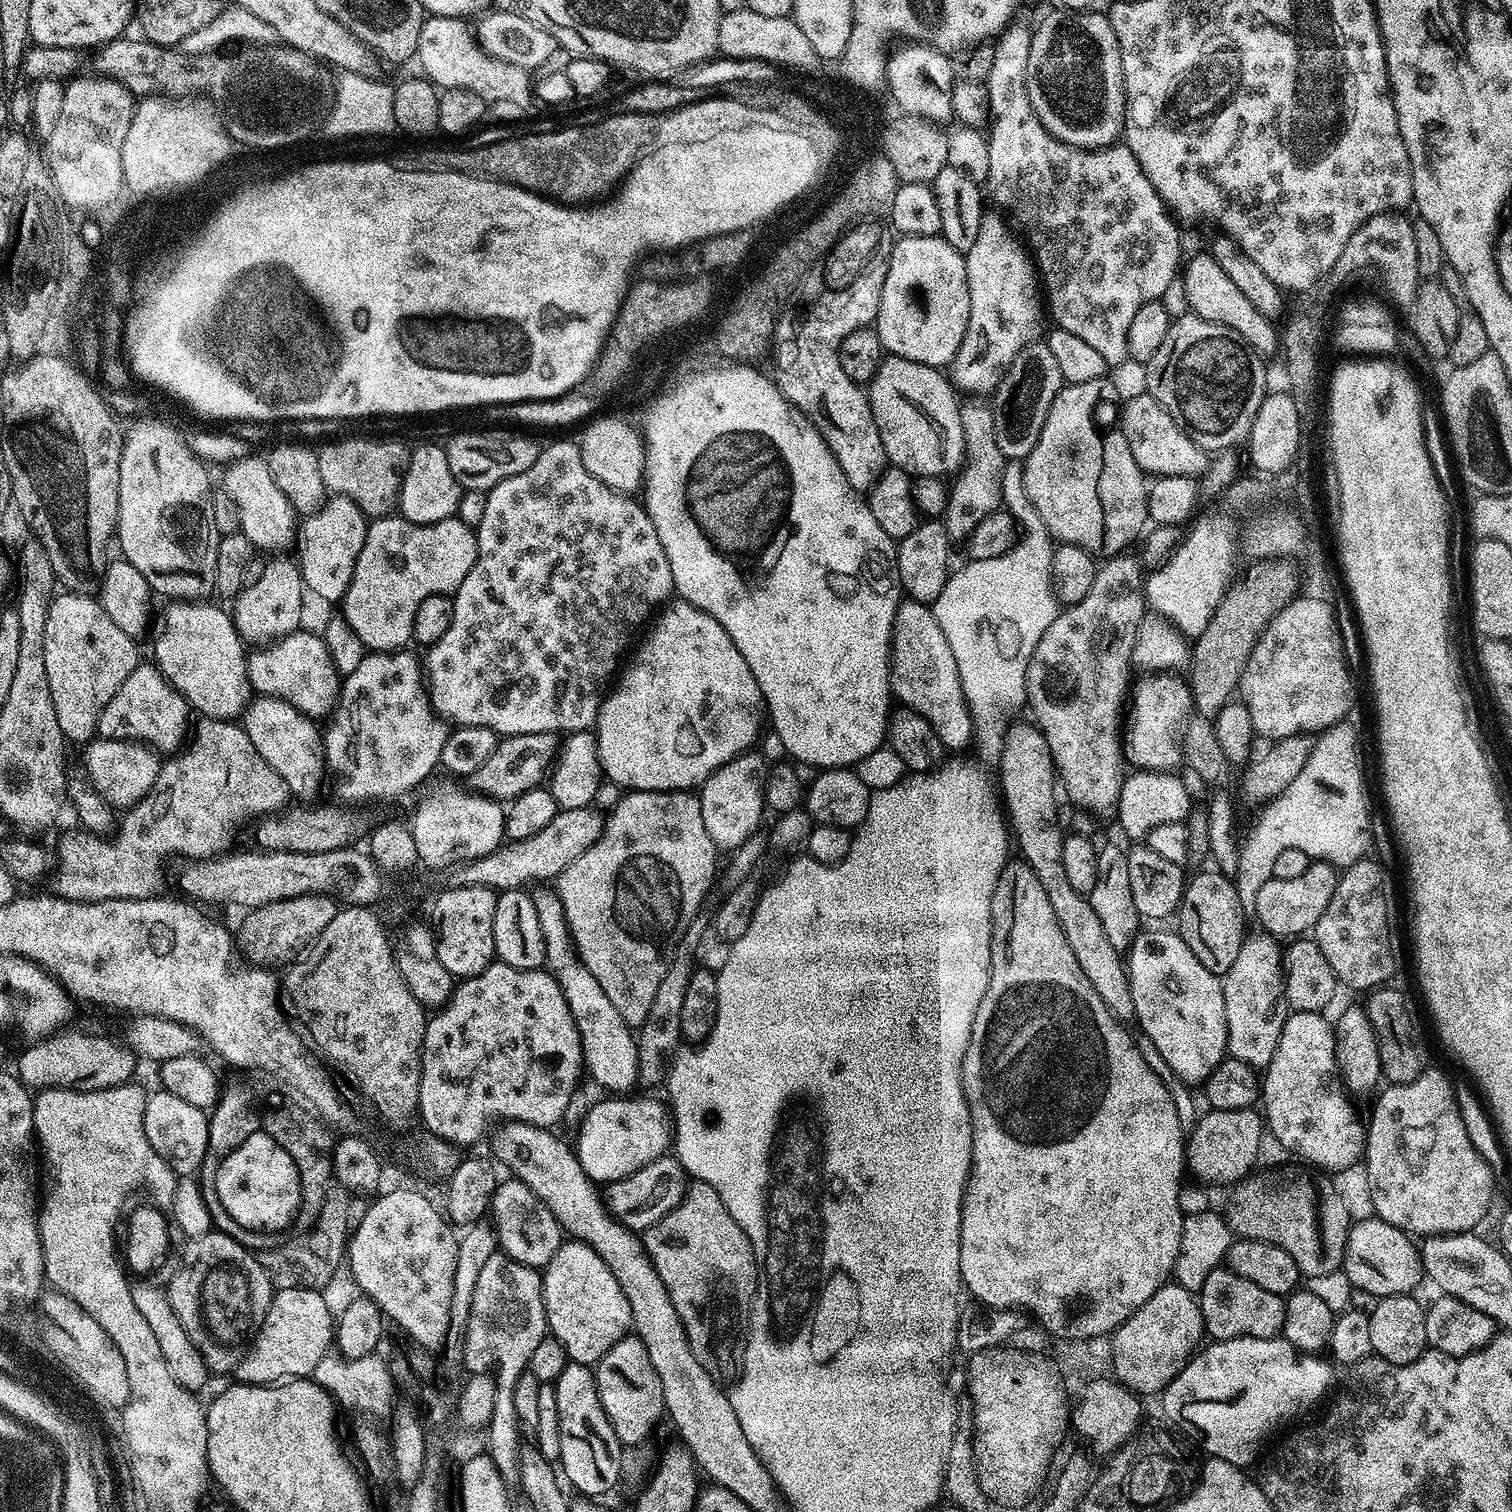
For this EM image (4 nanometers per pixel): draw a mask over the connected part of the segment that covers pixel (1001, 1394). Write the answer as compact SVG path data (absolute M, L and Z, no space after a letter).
M984 1352L982 1358L971 1362L971 1370L971 1381L977 1395L973 1458L976 1459L978 1478L984 1480L986 1494L994 1497L996 1502L1003 1502L1010 1510L1016 1510L1039 1494L1048 1471L1049 1476L1053 1471L1052 1459L1064 1435L1070 1432L1069 1389L1055 1363L1047 1355L1038 1352L1029 1352L1027 1356L1021 1352Z

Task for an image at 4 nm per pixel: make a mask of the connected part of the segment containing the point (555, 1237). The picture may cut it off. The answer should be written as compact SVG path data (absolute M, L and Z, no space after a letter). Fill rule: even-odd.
M515 1178L501 1179L492 1195L490 1220L495 1227L499 1251L514 1258L514 1262L522 1262L522 1266L530 1266L543 1270L554 1258L562 1243L560 1223L550 1214L550 1210L522 1181Z

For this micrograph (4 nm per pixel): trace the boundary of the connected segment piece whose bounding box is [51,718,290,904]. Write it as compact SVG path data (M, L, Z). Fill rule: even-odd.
M207 718L199 722L201 724L197 728L195 725L190 741L178 758L165 759L152 789L123 813L111 842L83 830L61 834L56 844L56 873L52 876L51 891L55 895L87 904L159 897L164 888L164 860L171 856L185 856L185 861L195 862L219 857L233 847L231 844L236 840L236 831L243 824L250 823L255 816L279 813L289 803L286 782L282 782L270 762L254 750L254 742L250 742L239 723Z

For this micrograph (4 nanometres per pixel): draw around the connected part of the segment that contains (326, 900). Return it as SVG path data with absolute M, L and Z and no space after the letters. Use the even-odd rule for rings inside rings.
M299 896L270 902L245 915L248 917L241 922L240 933L237 931L234 936L235 947L257 969L276 970L279 964L291 965L330 926L337 911L337 901L331 896Z

